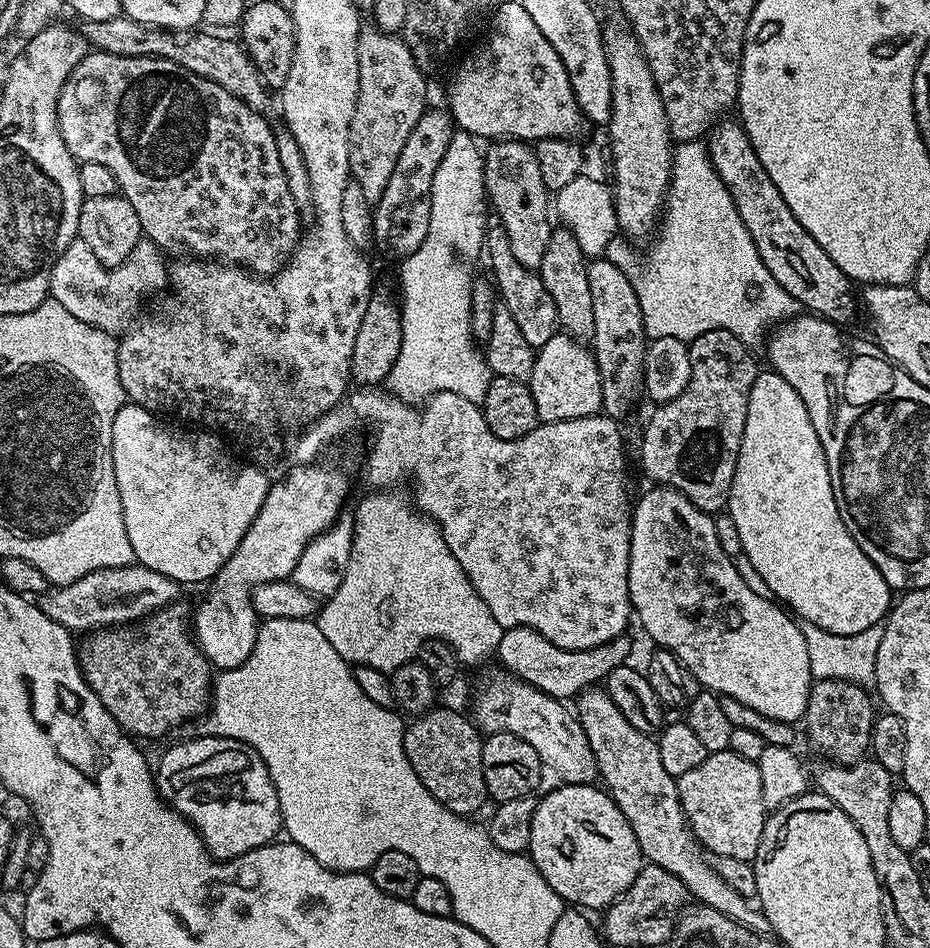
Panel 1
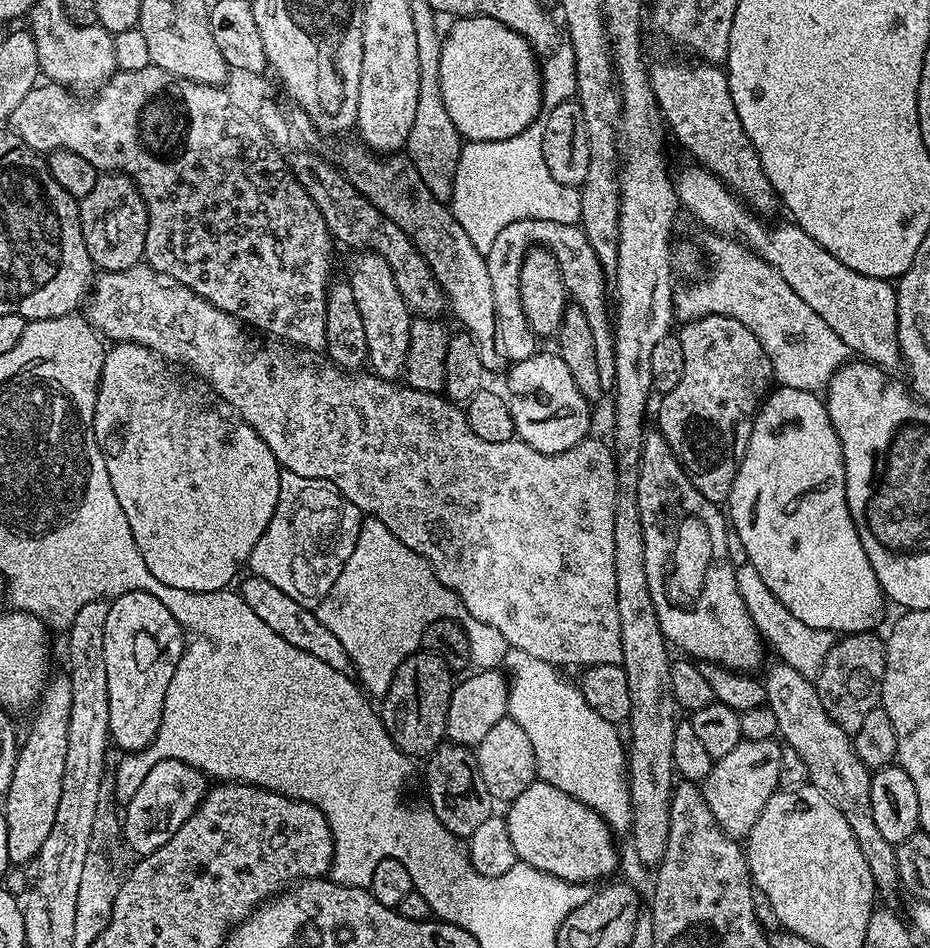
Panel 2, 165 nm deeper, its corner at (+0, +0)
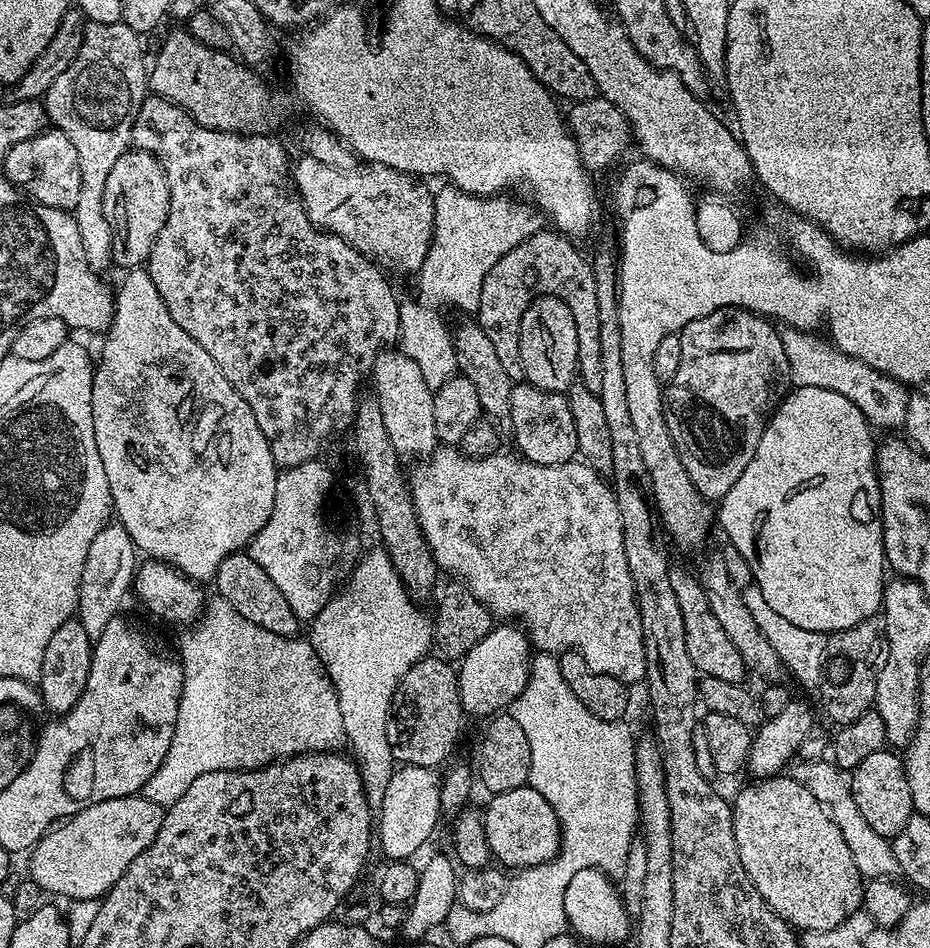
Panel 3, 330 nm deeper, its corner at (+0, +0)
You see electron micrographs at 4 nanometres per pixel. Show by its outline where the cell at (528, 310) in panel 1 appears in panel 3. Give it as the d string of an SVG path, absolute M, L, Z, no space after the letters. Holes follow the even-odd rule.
M541 230L526 238L510 254L494 262L494 270L486 274L482 282L482 298L478 309L478 322L486 330L486 338L494 346L503 369L511 377L517 375L520 366L520 323L526 306L538 294L553 294L565 300L575 316L578 326L578 342L581 353L592 352L593 389L602 386L602 345L598 338L598 310L596 296L592 293L594 274L591 263L575 248L569 237L555 230Z

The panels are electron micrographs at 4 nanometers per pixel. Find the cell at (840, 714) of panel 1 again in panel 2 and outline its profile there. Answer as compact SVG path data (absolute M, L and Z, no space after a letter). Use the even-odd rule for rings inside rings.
M875 631L854 632L837 639L814 681L818 698L822 706L826 706L826 714L830 714L832 721L849 734L861 729L870 710L880 707L886 650L885 641L876 635Z

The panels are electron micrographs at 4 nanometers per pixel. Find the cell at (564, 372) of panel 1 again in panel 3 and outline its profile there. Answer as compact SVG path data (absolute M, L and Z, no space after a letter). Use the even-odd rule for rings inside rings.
M527 382L517 383L510 394L507 419L512 422L512 432L523 459L535 464L565 464L577 455L574 418L570 414L567 395L547 392Z

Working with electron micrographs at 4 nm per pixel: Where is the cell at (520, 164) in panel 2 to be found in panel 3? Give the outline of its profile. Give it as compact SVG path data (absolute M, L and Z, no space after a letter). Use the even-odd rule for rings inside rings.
M455 186L444 187L448 188L435 193L432 245L418 273L420 301L405 299L401 303L398 337L399 351L406 358L414 358L426 386L433 390L458 372L453 329L450 324L448 328L436 307L449 304L475 313L480 307L482 282L494 270L494 262L546 224L545 217L531 203L519 204L511 200L511 195L475 196Z

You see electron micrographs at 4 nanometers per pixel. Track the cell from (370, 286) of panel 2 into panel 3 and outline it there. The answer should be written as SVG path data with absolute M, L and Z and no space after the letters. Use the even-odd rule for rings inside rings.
M382 350L372 363L370 379L376 389L374 395L382 406L382 422L386 422L386 434L401 457L427 458L436 451L438 441L434 430L433 389L426 386L422 370L418 370L414 358L406 358L399 350Z

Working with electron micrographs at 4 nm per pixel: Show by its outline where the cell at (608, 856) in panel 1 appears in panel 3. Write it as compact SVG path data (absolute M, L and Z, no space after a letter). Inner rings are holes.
M525 786L518 790L497 792L489 800L492 801L489 802L488 808L485 807L483 809L486 842L490 842L490 850L493 857L505 869L533 868L539 864L545 864L547 860L554 859L560 853L560 845L562 843L561 817L556 817L559 816L557 809L552 808L550 802L546 802L546 798L542 798L542 794L538 794L538 790L534 790L531 786Z

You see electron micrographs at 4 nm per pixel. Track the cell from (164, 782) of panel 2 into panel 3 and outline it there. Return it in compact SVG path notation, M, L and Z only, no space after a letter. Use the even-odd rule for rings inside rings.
M142 794L110 798L90 805L53 827L31 849L30 878L38 882L41 893L68 896L69 901L95 900L109 892L126 874L126 866L154 842L162 826L165 809Z

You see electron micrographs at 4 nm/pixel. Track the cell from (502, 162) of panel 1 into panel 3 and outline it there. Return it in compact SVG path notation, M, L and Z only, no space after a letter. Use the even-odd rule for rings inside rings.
M540 294L522 314L520 323L520 366L523 379L547 392L567 393L576 376L576 363L582 359L578 326L570 306L553 294Z

